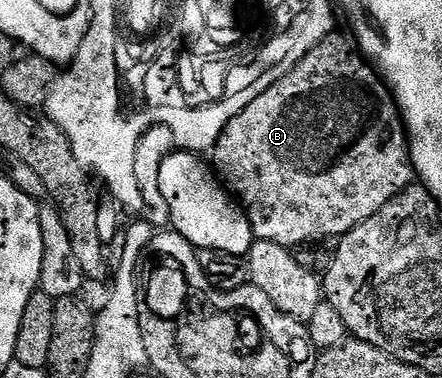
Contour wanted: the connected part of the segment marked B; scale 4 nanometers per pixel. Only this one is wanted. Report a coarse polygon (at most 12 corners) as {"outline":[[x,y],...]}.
{"outline":[[357,43],[228,122],[212,167],[255,240],[341,238],[415,183]]}

